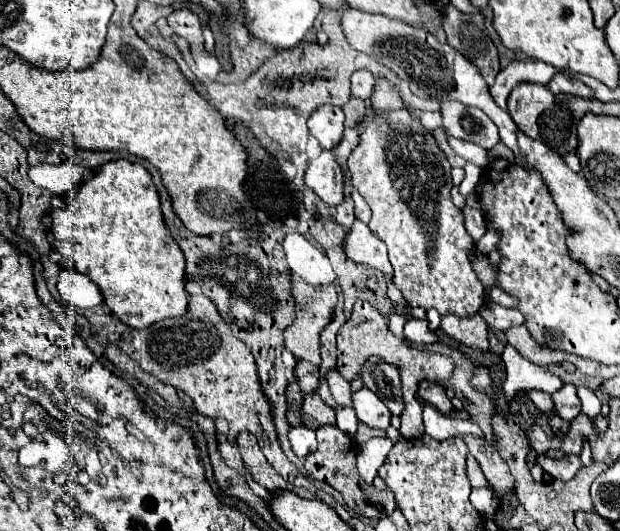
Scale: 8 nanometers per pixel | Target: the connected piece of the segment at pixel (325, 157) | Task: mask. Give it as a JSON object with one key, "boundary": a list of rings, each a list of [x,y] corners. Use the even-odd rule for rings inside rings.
{"boundary":[[[321,151],[305,173],[305,183],[331,207],[345,201],[345,175],[331,151]]]}

